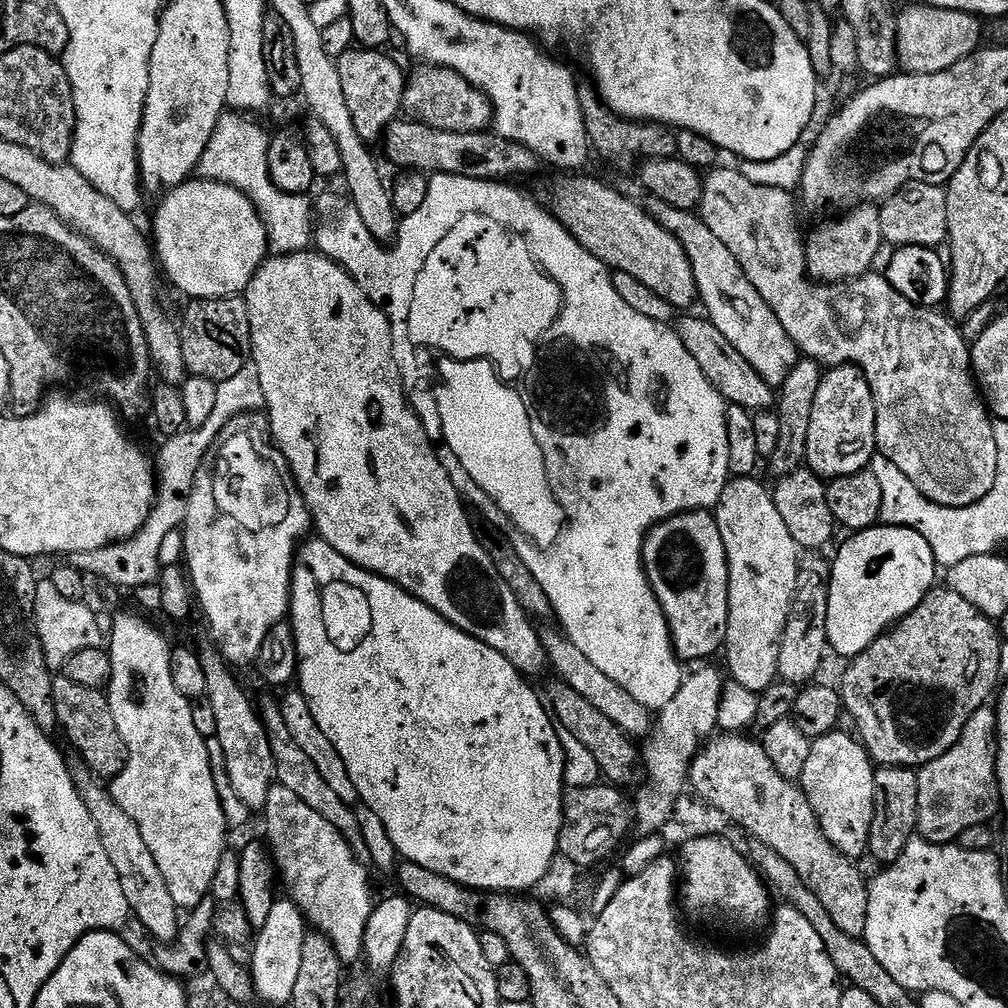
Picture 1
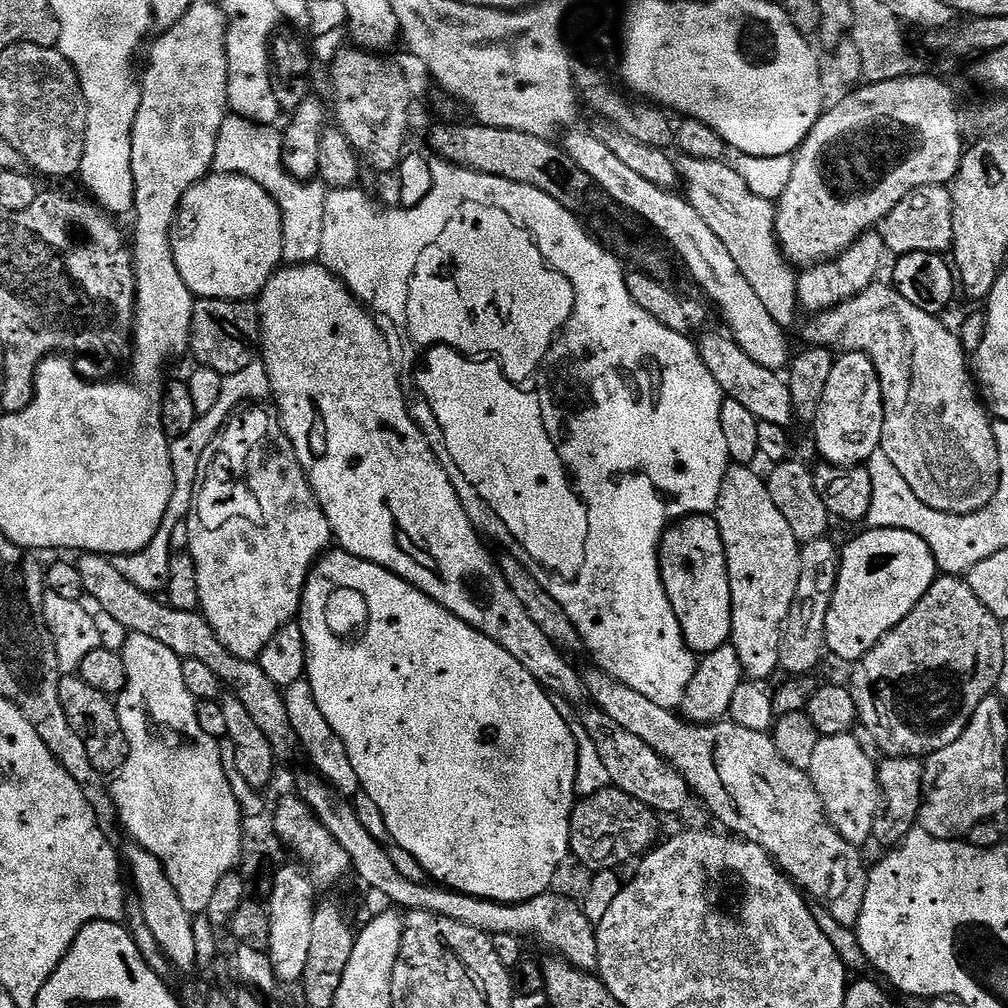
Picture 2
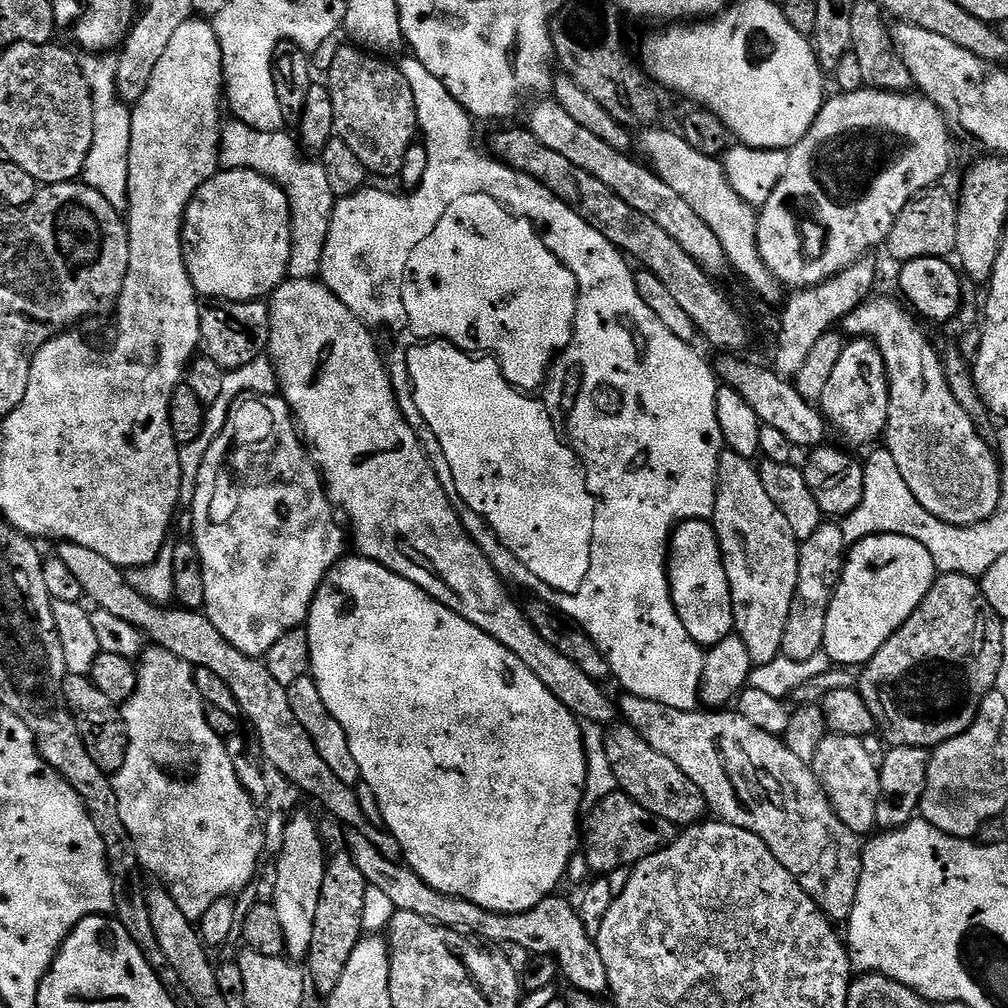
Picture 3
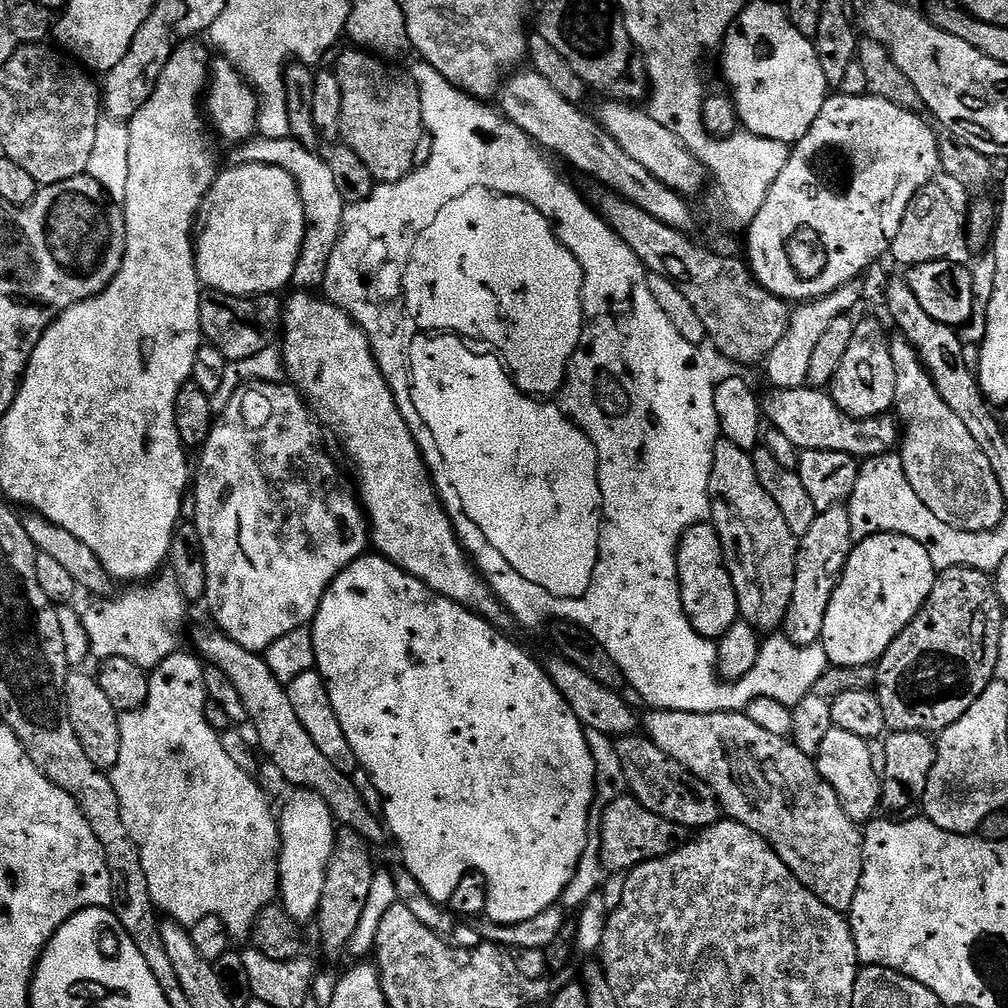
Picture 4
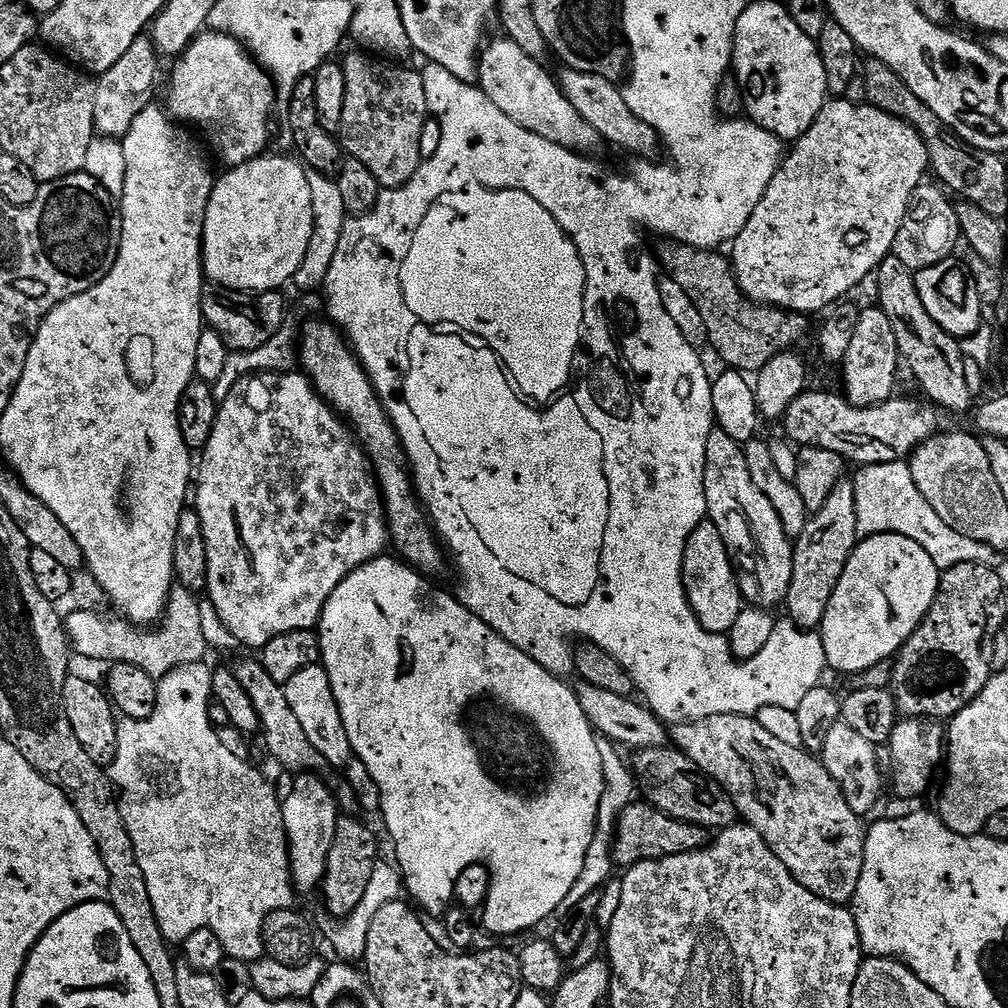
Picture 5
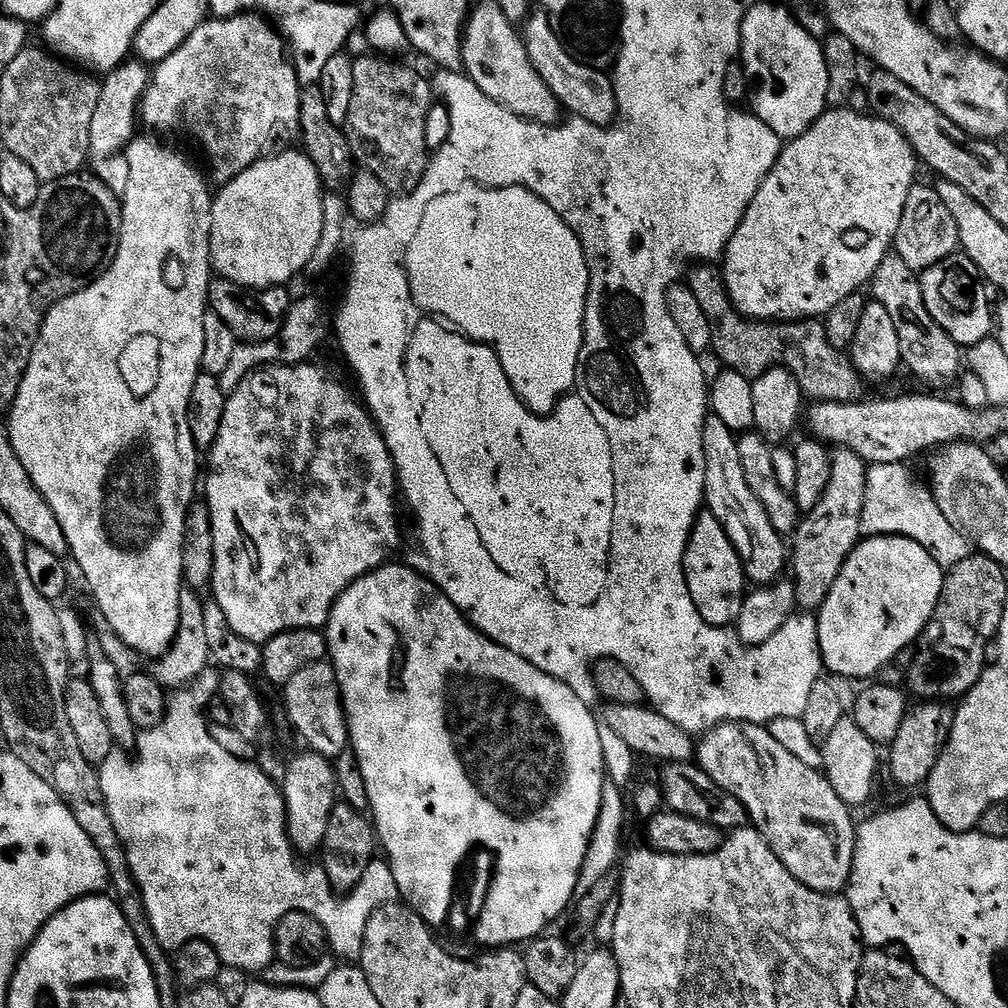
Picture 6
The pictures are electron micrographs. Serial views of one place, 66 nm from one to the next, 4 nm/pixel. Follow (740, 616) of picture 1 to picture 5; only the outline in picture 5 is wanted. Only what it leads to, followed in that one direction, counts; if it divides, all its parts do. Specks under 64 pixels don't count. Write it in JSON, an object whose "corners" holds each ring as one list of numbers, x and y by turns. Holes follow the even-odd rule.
{"corners":[[713,427,710,438,706,438,706,474,704,475,704,489,706,490,706,506,708,507,708,516,710,523,718,526,718,534,722,534,722,542,726,542,726,550,728,555,732,557,733,565,736,569,736,580,740,583,740,595,744,597,749,605,762,608,765,610,775,609,775,604,783,605,788,598,788,591,790,590,790,582,794,574,794,562,792,561,792,549,794,547,793,541,786,534,786,530,782,526,782,520,779,517,778,510,774,510,774,506,770,504,768,497,762,495,758,486,754,484,754,479,751,478,750,469,746,466,746,458,744,457,744,449,738,442,734,442,734,438,730,438,730,434,726,434,721,428],[756,511,760,516,759,524,766,528,768,527,768,537,760,538,757,528,754,526,752,519,756,516]]}

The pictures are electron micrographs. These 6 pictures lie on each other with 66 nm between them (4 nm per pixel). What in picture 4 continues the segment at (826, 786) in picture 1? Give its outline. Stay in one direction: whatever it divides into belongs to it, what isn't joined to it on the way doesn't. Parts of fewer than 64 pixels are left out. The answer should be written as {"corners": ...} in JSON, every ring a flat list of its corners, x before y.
{"corners":[[833,726,814,758,822,778,838,794,842,810,846,810,850,819,857,822,871,821,877,815,876,807,879,809,882,804,882,776,878,771,877,761,876,764,872,761,872,752,868,748,871,748,869,741,858,738,858,734,850,734]]}

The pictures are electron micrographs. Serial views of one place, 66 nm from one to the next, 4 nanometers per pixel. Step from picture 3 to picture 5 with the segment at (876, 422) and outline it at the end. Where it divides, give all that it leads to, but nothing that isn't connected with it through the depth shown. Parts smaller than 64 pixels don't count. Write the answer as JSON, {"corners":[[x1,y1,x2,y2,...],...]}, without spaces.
{"corners":[[879,306,860,308,858,326,855,327,854,338,851,339,850,350,842,363,844,370,843,395,848,403,856,408,869,408,893,399,896,388,896,375,902,370,902,359,899,352,898,338,889,318]]}

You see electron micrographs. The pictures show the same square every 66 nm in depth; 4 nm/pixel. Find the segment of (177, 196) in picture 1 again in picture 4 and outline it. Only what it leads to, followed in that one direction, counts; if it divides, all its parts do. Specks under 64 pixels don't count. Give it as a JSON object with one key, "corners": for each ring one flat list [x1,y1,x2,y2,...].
{"corners":[[236,164,217,175,200,207,194,229,196,273,205,289,264,298,292,283,308,219,298,186,286,170]]}

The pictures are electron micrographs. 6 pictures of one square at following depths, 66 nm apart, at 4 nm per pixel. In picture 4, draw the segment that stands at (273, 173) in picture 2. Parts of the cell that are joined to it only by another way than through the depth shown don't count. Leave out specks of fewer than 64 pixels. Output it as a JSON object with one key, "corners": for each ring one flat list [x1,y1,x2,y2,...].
{"corners":[[259,134,253,136,251,140,244,141,235,152,236,164,278,166,286,170,290,178,294,178,298,194,304,203,304,214,308,219,308,225,304,231,304,241,298,254,298,266,292,275,291,287,296,290,323,289,326,266,330,266,330,254,334,254,334,246,340,237,346,207,342,194,338,194,338,185,334,182,334,173,331,172,327,159,294,139,266,138]]}

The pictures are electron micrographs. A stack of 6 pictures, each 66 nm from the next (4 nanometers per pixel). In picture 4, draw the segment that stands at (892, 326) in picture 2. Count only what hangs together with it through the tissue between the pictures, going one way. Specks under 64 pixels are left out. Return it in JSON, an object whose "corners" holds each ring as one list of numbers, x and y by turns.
{"corners":[[903,338,893,339,892,357,894,358,894,374,896,375,896,403,894,412,902,421,902,439,898,445,898,454,902,458,902,466,910,486,914,486,914,494,926,502,932,511,946,526,954,526,963,532,992,532,1006,518,1004,504,1006,498,1002,494,1002,486,998,486,998,478,994,478,994,470,986,454,978,447,978,442,966,430,966,425,942,400,941,394,927,369,924,368,914,345]]}

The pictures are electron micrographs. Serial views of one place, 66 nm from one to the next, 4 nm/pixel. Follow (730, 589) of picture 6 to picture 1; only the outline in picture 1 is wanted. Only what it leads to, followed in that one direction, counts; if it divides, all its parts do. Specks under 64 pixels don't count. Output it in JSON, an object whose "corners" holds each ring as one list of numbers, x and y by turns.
{"corners":[[697,510,694,512,680,512,676,516,672,516,669,520,662,520,659,524,655,524,654,527,648,531,648,536,644,539,644,572,648,576,648,581,650,582,650,586,654,590,654,594,658,598,658,602,662,606,662,610,664,611,664,617,668,619,668,632,672,636,672,651,676,653,677,657,681,661,687,662,687,660,700,660,696,662,704,662,707,656,712,656,717,651,718,653,723,649,724,639,726,638,726,626,728,625,728,615,730,614,730,602,728,601,728,555,726,554,726,546,722,546,722,530,718,530,718,522,716,521,715,515,711,511,708,510]]}

